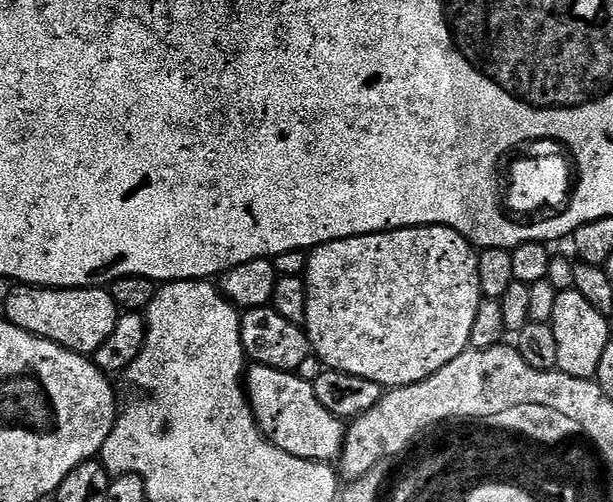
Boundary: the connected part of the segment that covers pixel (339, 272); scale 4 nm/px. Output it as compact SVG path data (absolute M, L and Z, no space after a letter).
M402 227L399 231L378 231L375 235L357 235L322 243L309 252L304 278L308 289L308 317L304 330L310 339L311 352L322 362L323 368L340 373L352 373L352 377L364 377L364 381L376 381L376 385L384 389L416 385L416 381L432 377L436 369L444 369L448 361L456 361L456 357L460 357L460 353L464 353L470 347L472 325L476 322L476 309L480 309L484 298L480 289L478 251L451 227Z

